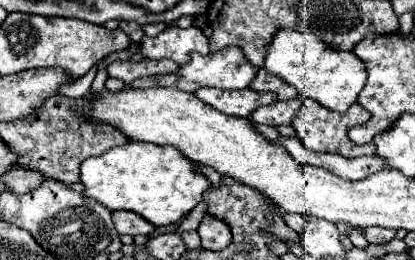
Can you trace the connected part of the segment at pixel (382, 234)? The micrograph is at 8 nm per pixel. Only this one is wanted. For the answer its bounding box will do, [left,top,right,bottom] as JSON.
[364,226,396,244]

